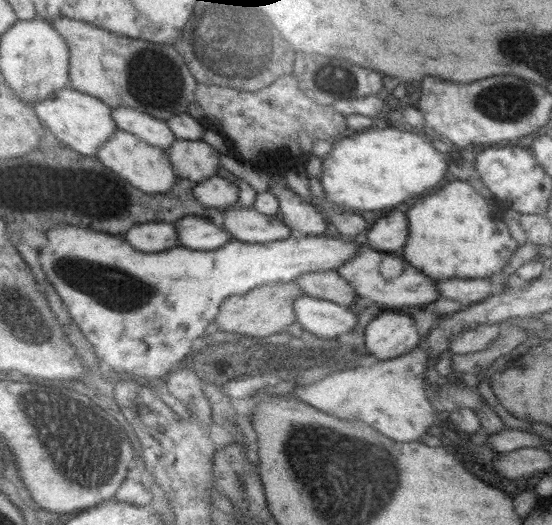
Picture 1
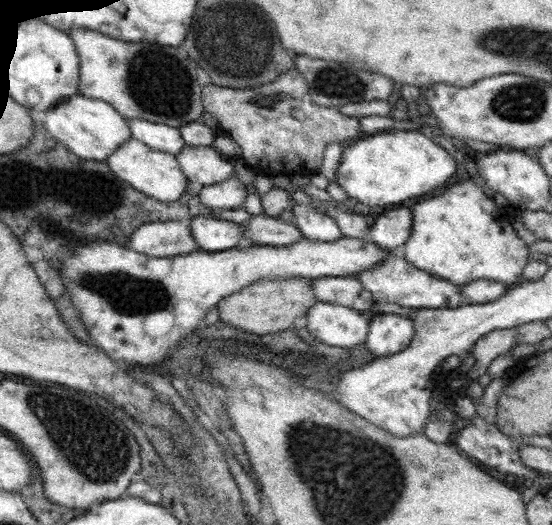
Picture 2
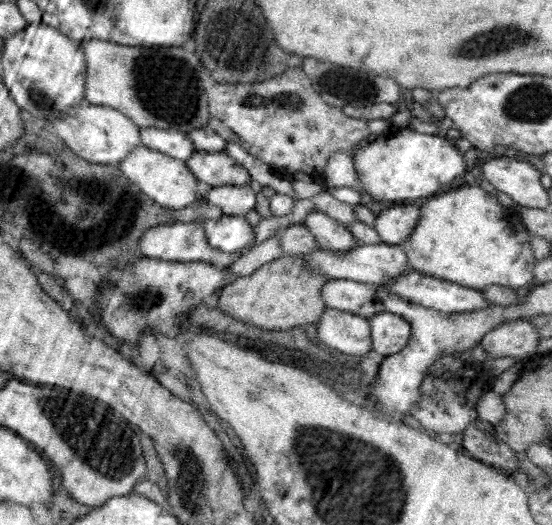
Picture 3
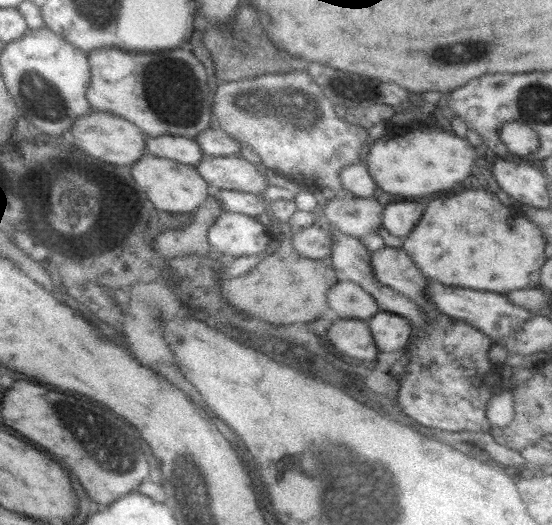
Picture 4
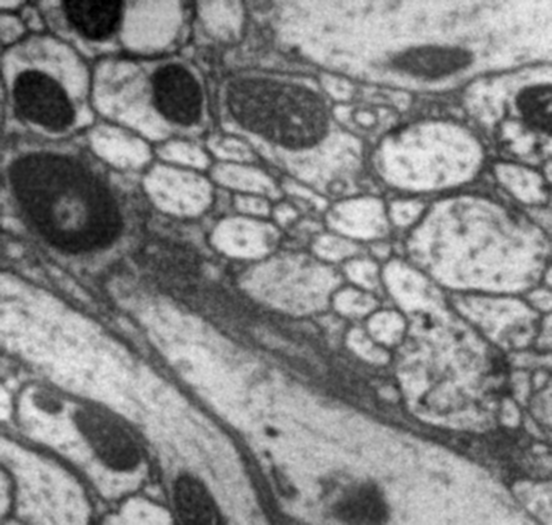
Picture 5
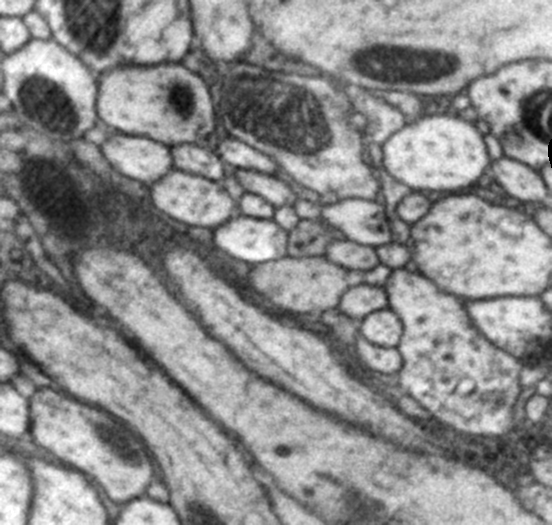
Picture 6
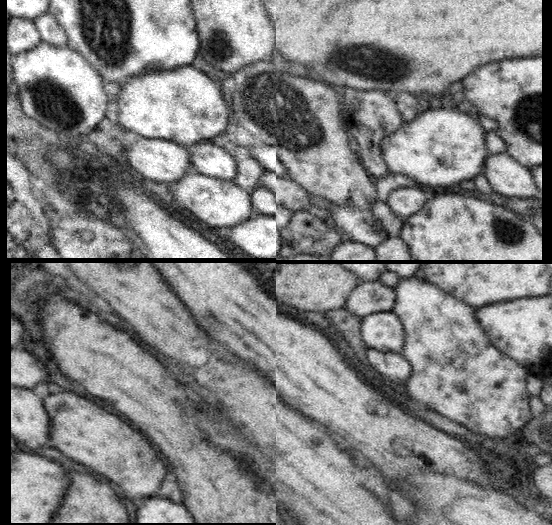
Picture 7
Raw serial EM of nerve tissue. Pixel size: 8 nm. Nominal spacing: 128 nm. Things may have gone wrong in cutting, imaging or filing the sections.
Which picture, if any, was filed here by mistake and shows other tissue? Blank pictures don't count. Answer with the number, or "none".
none

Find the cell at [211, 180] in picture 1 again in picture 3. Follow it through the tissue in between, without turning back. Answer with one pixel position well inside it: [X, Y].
[236, 201]

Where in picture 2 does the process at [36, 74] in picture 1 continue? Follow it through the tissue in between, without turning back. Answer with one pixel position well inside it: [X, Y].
[34, 56]

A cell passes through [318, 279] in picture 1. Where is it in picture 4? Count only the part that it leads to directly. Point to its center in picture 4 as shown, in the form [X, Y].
[348, 301]

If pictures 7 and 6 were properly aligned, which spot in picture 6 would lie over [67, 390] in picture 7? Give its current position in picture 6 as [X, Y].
[57, 393]

